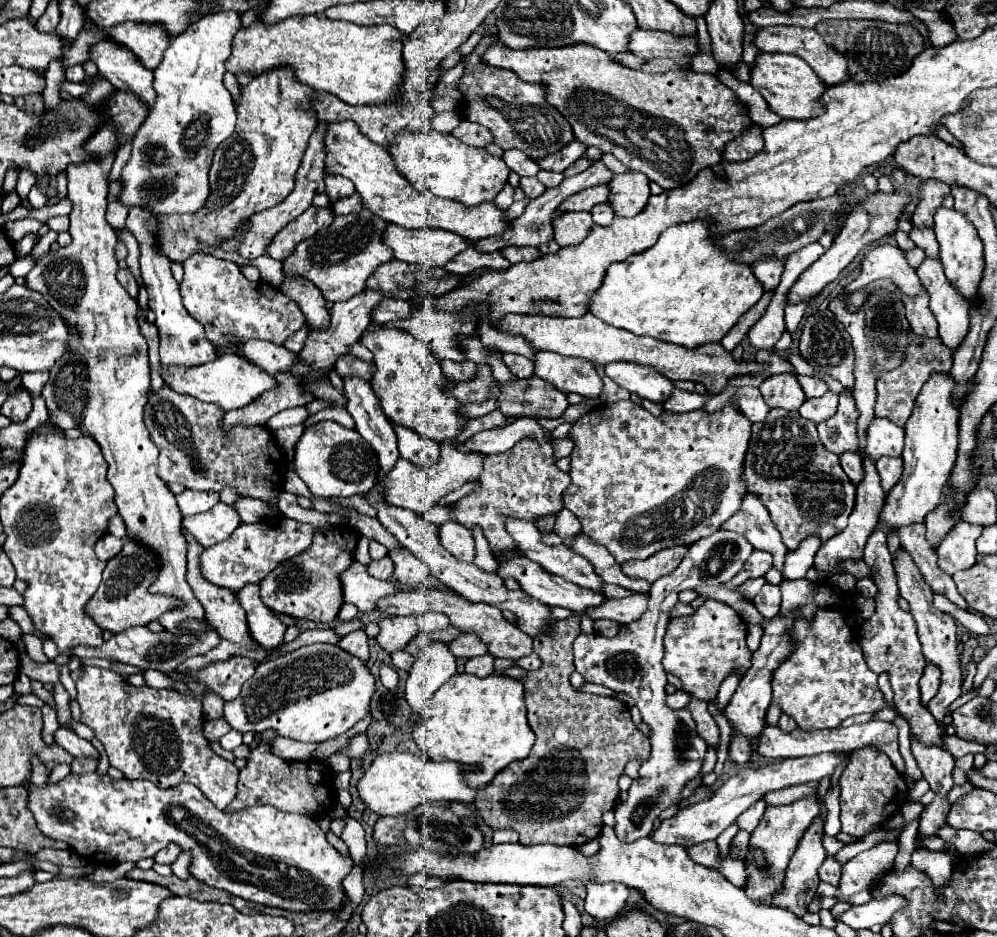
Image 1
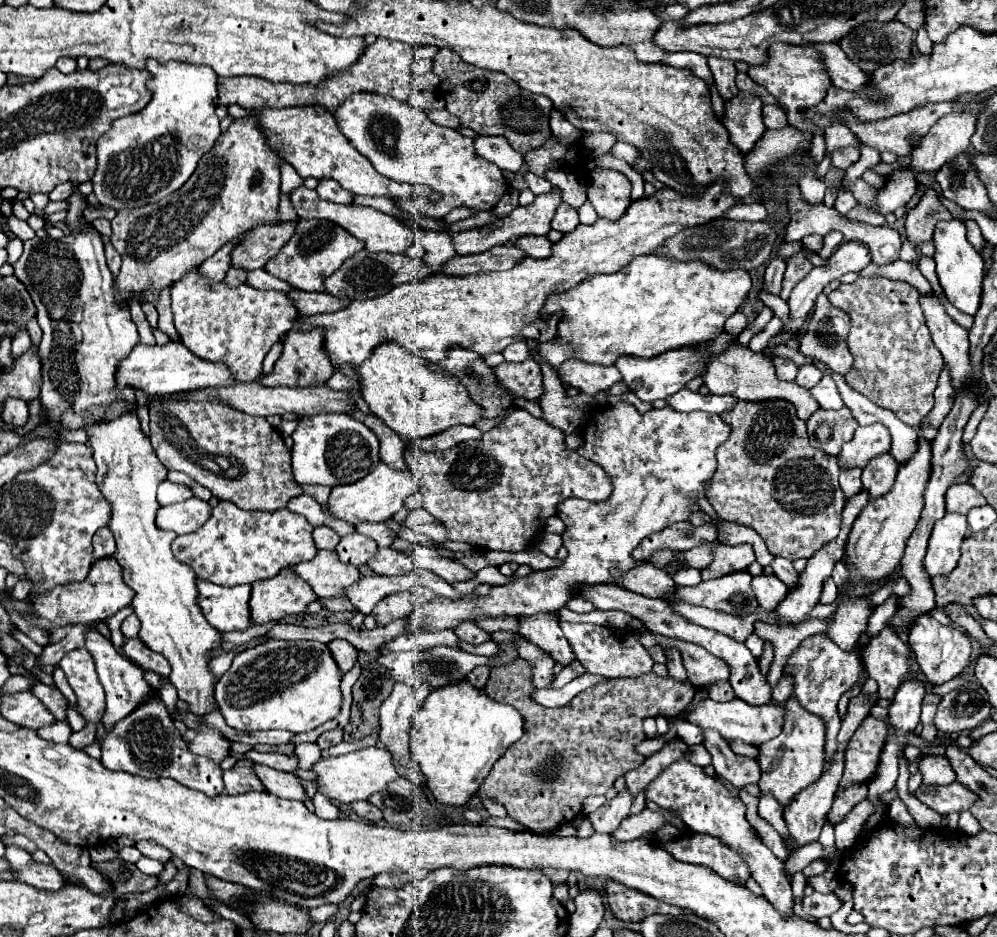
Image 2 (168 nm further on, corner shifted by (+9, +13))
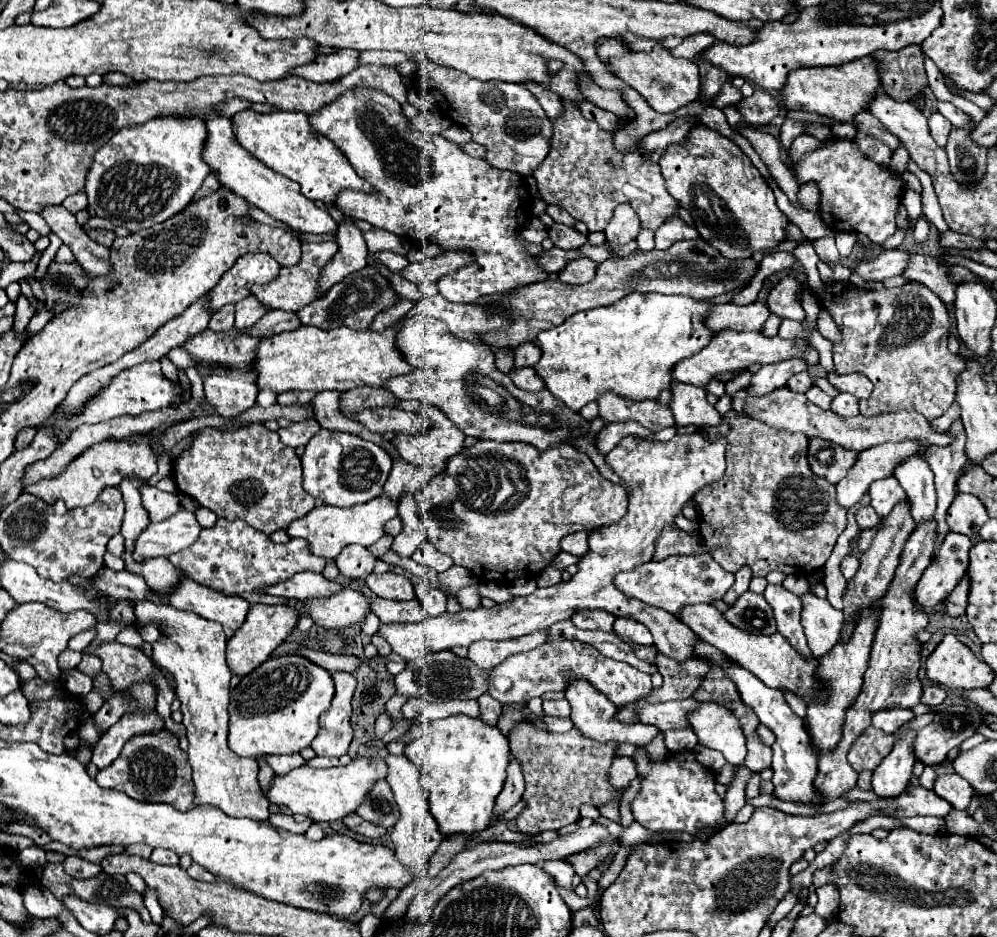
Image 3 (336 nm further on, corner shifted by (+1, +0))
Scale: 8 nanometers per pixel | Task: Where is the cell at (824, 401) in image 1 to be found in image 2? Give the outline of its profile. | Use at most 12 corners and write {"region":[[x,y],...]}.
{"region":[[830,376],[808,390],[820,408],[844,406]]}

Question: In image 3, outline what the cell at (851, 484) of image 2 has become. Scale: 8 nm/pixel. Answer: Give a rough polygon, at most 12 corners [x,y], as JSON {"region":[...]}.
{"region":[[868,505],[856,513],[860,529],[872,529],[880,523],[876,511]]}

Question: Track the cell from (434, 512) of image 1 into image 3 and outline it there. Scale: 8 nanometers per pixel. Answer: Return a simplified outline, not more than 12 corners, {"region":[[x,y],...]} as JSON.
{"region":[[384,535],[380,541],[370,545],[370,551],[376,559],[390,549],[392,537]]}

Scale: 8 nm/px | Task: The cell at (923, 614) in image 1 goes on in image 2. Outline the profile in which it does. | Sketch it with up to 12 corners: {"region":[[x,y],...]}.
{"region":[[930,612],[908,628],[908,644],[932,686],[970,662],[970,638]]}

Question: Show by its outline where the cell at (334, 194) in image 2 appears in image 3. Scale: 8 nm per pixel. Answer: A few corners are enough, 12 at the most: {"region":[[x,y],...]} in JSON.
{"region":[[352,219],[338,227],[338,253],[320,273],[318,297],[366,267],[368,247]]}

